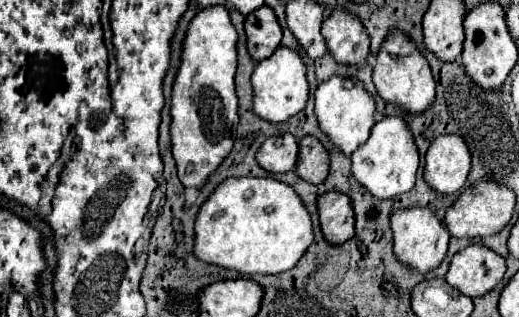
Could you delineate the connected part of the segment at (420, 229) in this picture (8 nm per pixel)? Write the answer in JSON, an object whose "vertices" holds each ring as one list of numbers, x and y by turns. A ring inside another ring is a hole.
{"vertices":[[414,207,414,209,394,211,392,213,392,233,394,233,394,255,396,255,396,259,416,273,424,275,424,273,436,269,442,263,442,259,446,257,450,233,442,225,442,221,438,221,436,215,428,209]]}

